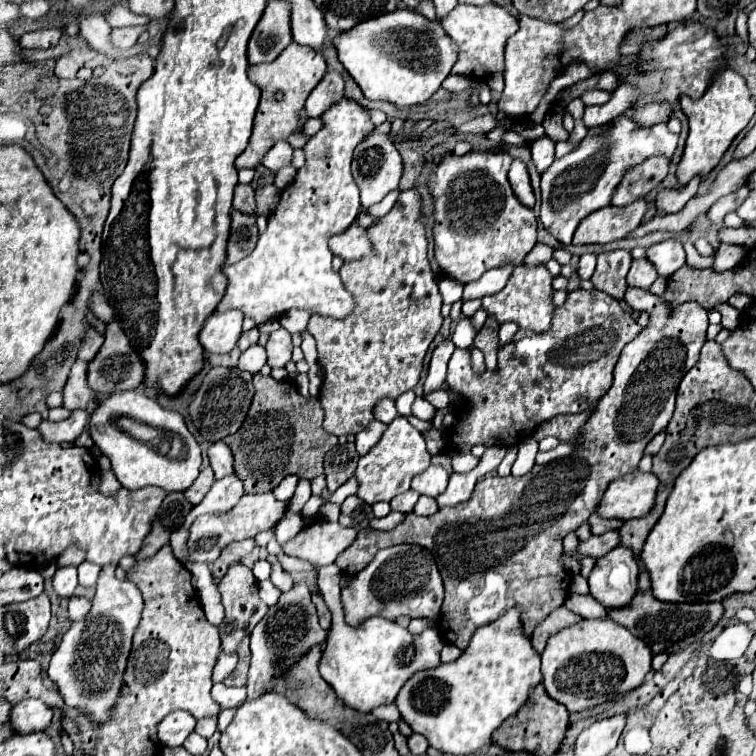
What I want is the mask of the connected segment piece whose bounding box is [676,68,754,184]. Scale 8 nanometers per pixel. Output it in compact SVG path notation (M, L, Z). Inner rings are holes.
M720 68L718 74L714 74L714 80L710 82L706 94L702 94L696 100L682 94L680 106L688 118L690 134L686 140L684 156L676 170L676 178L680 184L688 184L692 176L696 176L700 172L704 174L720 162L722 154L728 150L732 140L738 136L738 132L742 128L746 128L746 124L754 116L754 102L746 88L746 80L730 68ZM722 80L726 80L726 86L722 84ZM722 88L726 88L726 90L722 90Z

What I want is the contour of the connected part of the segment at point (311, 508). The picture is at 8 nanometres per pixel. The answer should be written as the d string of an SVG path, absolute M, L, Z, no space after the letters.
M312 496L312 498L304 504L304 508L302 508L302 516L304 516L304 518L314 518L314 516L316 516L316 512L320 510L320 506L322 506L324 502L326 502L324 498Z

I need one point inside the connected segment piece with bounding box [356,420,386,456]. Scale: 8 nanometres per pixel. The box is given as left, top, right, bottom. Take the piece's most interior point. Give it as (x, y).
(371, 434)

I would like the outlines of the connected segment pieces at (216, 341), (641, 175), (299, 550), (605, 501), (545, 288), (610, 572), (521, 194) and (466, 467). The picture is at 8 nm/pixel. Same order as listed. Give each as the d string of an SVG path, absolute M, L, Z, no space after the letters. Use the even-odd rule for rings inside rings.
M230 310L230 312L222 312L222 314L214 312L204 322L204 328L200 330L200 344L208 354L226 354L236 346L240 334L242 334L242 314L238 314L238 310Z
M650 156L644 162L626 170L624 178L616 186L610 204L628 206L638 198L644 198L652 188L656 188L668 174L668 160L662 156Z
M316 520L304 526L292 540L288 540L282 550L288 556L302 558L314 568L324 568L336 560L336 556L352 542L352 530L340 526L338 522Z
M634 470L622 478L608 484L600 504L598 514L602 518L632 520L646 516L656 502L660 480L652 472Z
M520 264L514 268L512 276L508 278L508 284L492 296L482 298L482 308L488 316L494 316L498 324L516 322L520 330L532 330L532 332L546 332L552 326L552 316L556 310L556 304L552 302L552 274L544 264L538 266L526 266Z
M614 548L610 554L596 560L588 584L590 596L602 606L614 610L624 608L632 602L638 590L638 564L630 552Z
M514 160L512 166L510 166L510 172L508 172L508 180L512 184L512 190L516 194L516 198L532 208L534 206L534 192L532 192L532 186L530 186L530 178L528 178L528 170L524 166L522 160Z
M460 452L456 458L452 458L454 472L470 472L480 458L476 458L472 452Z

